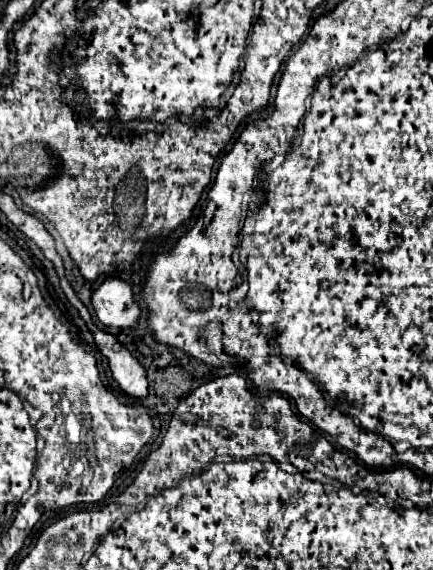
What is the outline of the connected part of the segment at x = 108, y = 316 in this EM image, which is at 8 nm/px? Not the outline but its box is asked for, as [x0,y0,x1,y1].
[93,278,141,328]

